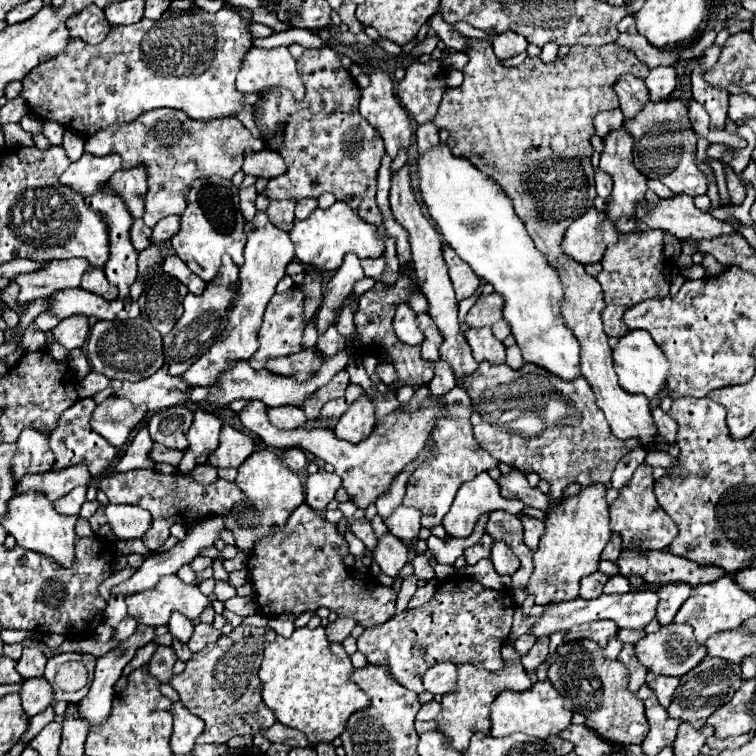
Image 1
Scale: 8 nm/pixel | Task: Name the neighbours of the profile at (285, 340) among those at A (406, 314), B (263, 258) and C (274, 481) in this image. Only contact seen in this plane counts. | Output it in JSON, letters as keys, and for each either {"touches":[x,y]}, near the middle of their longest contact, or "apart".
{"A":"apart","B":{"touches":[260,327]},"C":"apart"}

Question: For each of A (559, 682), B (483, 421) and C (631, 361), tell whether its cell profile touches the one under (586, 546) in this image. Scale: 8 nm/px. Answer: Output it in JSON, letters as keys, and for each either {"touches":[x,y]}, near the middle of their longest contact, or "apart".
{"A":"apart","B":{"touches":[592,483]},"C":"apart"}

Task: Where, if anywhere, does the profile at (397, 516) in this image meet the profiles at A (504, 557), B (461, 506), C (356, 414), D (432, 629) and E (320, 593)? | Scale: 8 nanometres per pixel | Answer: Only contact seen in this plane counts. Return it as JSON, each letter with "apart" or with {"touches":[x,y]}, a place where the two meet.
{"A":"apart","B":"apart","C":"apart","D":"apart","E":"apart"}

